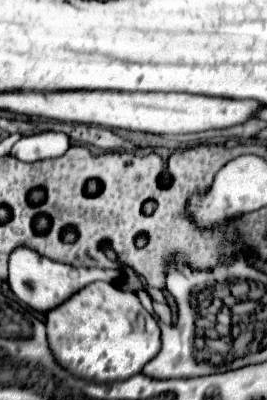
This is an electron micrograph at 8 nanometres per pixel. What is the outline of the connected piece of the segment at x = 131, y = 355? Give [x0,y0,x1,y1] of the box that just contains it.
[48,282,160,382]

